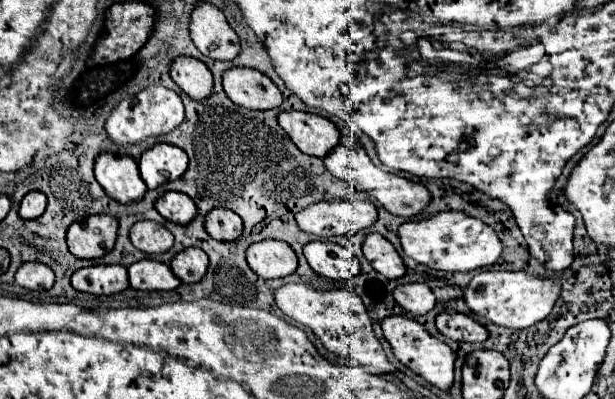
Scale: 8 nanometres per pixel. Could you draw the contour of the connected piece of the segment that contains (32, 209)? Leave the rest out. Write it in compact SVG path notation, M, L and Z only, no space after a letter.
M30 191L24 195L20 203L20 217L22 219L40 217L44 209L46 209L46 195L42 195L40 191Z

